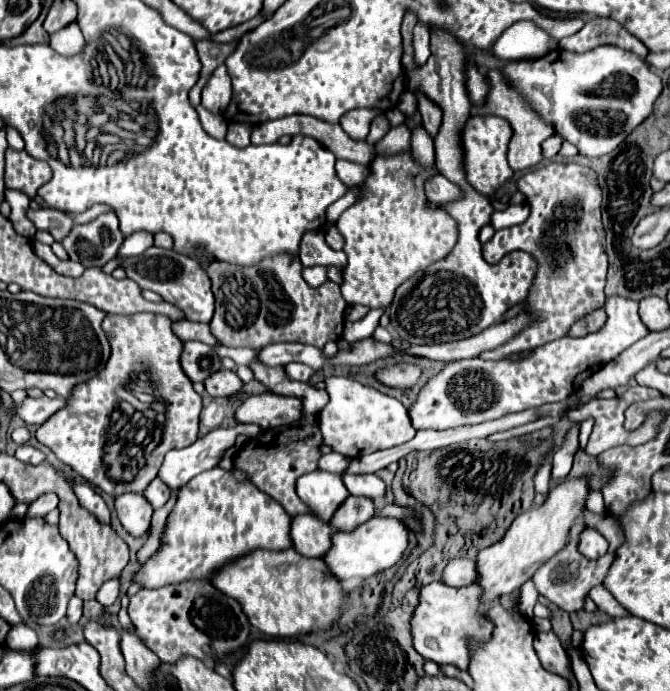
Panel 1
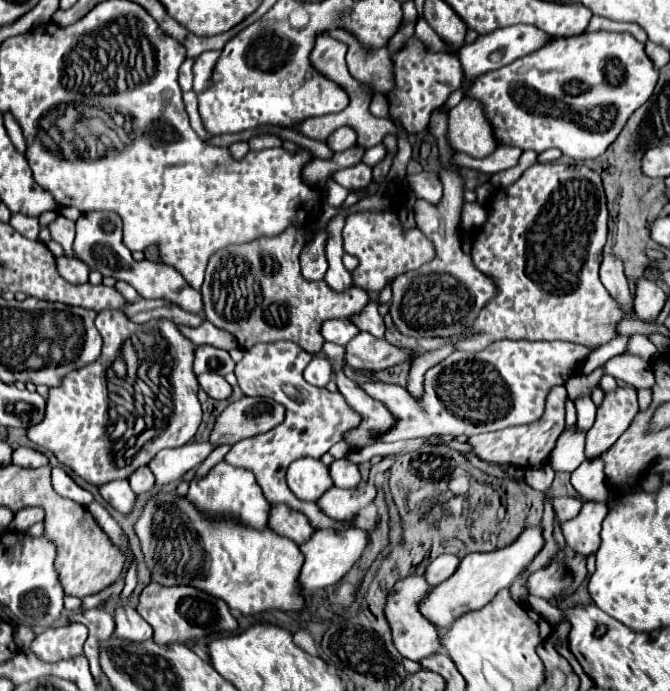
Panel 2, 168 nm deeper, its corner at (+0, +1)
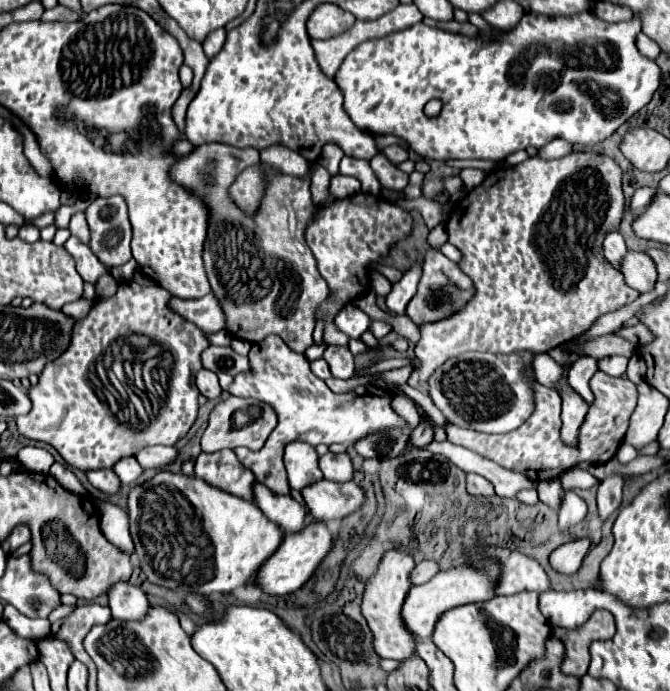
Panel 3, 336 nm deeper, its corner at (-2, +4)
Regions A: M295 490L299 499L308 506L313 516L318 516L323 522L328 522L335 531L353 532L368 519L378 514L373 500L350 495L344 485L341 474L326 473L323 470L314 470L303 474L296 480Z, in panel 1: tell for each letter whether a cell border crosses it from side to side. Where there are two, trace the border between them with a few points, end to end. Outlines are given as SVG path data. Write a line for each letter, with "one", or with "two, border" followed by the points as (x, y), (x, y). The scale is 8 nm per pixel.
A: two, border (350, 495), (335, 510), (329, 519), (330, 522)

